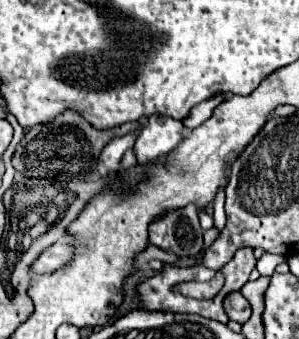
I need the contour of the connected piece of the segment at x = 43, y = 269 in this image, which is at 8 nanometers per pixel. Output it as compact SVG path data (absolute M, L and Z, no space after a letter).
M53 244L47 248L31 266L33 272L37 274L47 274L47 272L57 272L57 268L65 266L73 258L73 244Z

